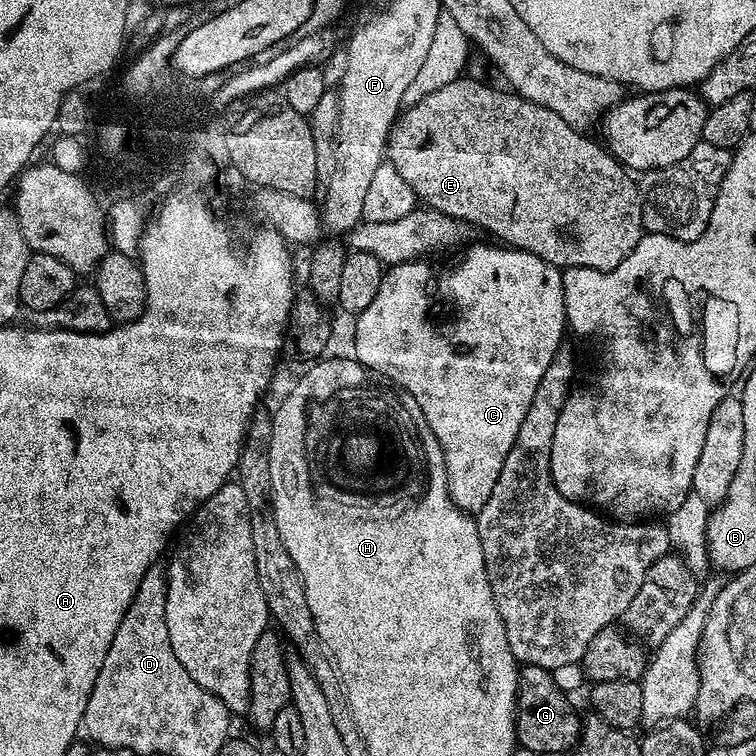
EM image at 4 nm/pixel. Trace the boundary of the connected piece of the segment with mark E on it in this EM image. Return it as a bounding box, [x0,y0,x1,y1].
[386,79,646,272]

